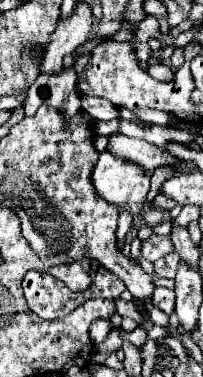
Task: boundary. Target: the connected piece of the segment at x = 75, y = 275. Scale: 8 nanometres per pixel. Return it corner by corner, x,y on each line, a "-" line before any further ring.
80,259
68,265
58,265
52,269
46,269
50,275
56,275
60,281
66,283
68,289
74,291
84,291
88,289
88,271
90,269
90,261
88,259

